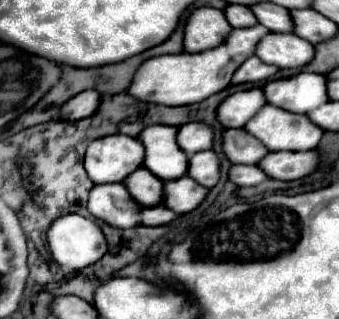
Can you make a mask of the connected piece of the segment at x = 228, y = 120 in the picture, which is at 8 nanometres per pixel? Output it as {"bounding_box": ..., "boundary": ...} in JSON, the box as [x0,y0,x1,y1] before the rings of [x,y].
{"bounding_box":[217,88,267,128],"boundary":[[[259,88],[239,90],[239,92],[227,96],[219,104],[217,120],[223,124],[223,128],[243,128],[257,114],[257,110],[263,104],[267,104],[267,102]]]}

